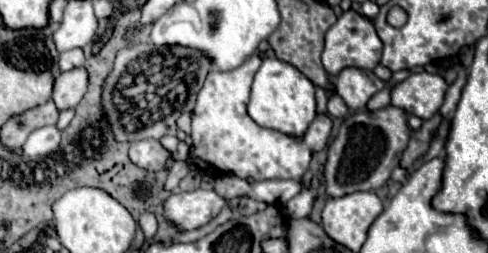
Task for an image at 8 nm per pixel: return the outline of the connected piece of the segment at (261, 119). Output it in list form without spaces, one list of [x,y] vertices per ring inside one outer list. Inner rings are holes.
[[[266,57],[258,73],[254,75],[248,113],[258,125],[266,129],[302,137],[316,117],[314,89],[316,89],[314,83],[308,77],[304,77],[298,69],[294,69],[290,63],[284,63],[276,57]]]

